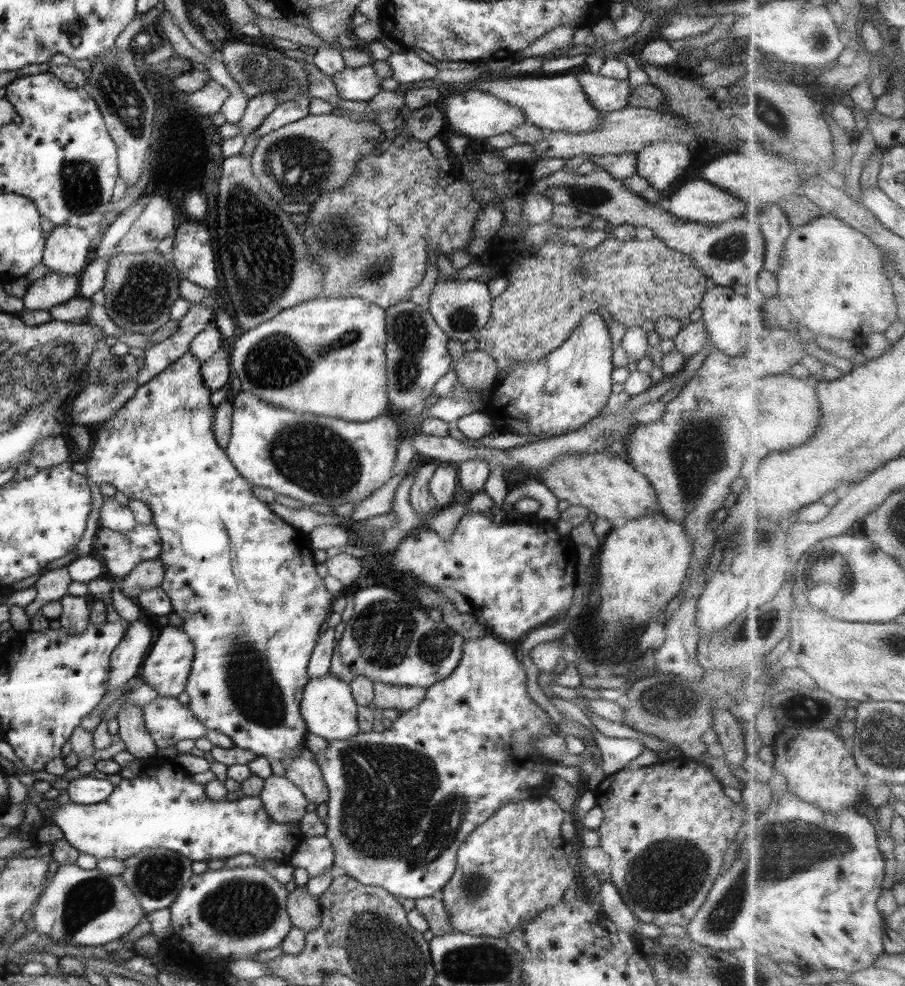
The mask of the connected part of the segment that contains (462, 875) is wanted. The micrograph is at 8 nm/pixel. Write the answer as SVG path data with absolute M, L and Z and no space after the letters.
M545 795L536 796L526 800L516 801L516 803L508 803L498 811L496 811L488 820L485 820L478 828L475 828L464 839L464 842L458 847L456 870L452 878L443 886L438 896L442 899L448 911L450 911L450 919L452 919L453 930L463 934L470 934L472 936L490 936L494 938L506 938L511 930L519 928L524 921L534 919L542 909L552 907L552 905L562 901L564 898L564 891L570 888L570 884L578 883L579 877L576 870L573 868L572 853L569 850L569 843L561 835L561 826L564 821L568 821L571 814L562 810L558 803L552 798Z

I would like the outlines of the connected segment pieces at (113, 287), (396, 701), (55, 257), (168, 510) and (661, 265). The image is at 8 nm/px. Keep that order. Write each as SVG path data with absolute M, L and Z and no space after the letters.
M158 250L136 252L136 254L116 254L110 258L102 290L106 295L104 307L108 317L122 329L140 334L152 335L163 324L171 320L170 308L178 300L180 272L174 262L164 257Z
M373 682L373 703L378 709L396 709L400 713L415 708L425 697L425 689Z
M58 226L45 238L42 263L50 272L79 275L88 264L90 238L84 229Z
M188 351L166 370L162 370L158 376L154 376L152 380L139 386L135 396L128 400L112 419L106 420L100 427L96 427L92 432L91 448L86 458L83 459L86 465L86 477L88 477L88 484L96 483L100 486L102 483L110 483L114 485L117 491L124 493L129 499L140 500L148 504L152 511L153 523L158 529L162 544L159 559L164 563L165 570L164 580L159 589L170 598L173 612L184 620L181 628L188 634L195 649L192 669L185 689L190 698L187 708L201 724L204 724L207 730L222 732L222 734L230 736L234 746L251 750L260 757L276 758L286 764L297 757L296 752L301 752L306 748L308 731L306 731L300 713L300 702L303 689L310 680L307 667L319 640L320 626L331 614L333 602L338 595L332 594L326 589L322 576L316 571L317 563L312 554L313 548L310 544L309 533L301 532L291 524L284 522L278 514L272 512L268 503L258 500L252 494L252 484L240 476L240 472L226 456L225 450L216 443L214 432L212 432L216 407L210 403L211 392L202 381L200 368L200 361Z
M527 227L517 228L521 230L510 239L495 239L493 242L494 264L503 266L508 286L503 294L493 298L491 316L475 336L477 350L488 352L496 360L499 374L510 372L514 364L537 361L556 350L568 340L588 312L604 313L608 321L622 322L627 328L642 326L645 320L655 321L664 316L681 321L700 308L705 292L715 285L702 269L694 265L692 257L667 248L658 238L620 241L608 236L591 250L569 244L558 245L550 240L539 246L526 246L522 237Z

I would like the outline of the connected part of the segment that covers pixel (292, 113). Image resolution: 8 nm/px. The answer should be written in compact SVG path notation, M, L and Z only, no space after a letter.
M306 94L294 98L294 100L286 100L282 104L278 105L264 120L264 122L258 127L254 136L258 138L286 126L291 122L302 120L309 114L310 98Z

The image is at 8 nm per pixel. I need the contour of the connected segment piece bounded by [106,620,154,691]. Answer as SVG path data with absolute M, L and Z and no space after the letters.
M134 621L128 625L122 641L111 655L107 691L122 688L130 679L138 676L146 652L153 646L152 642L154 632L146 621Z

